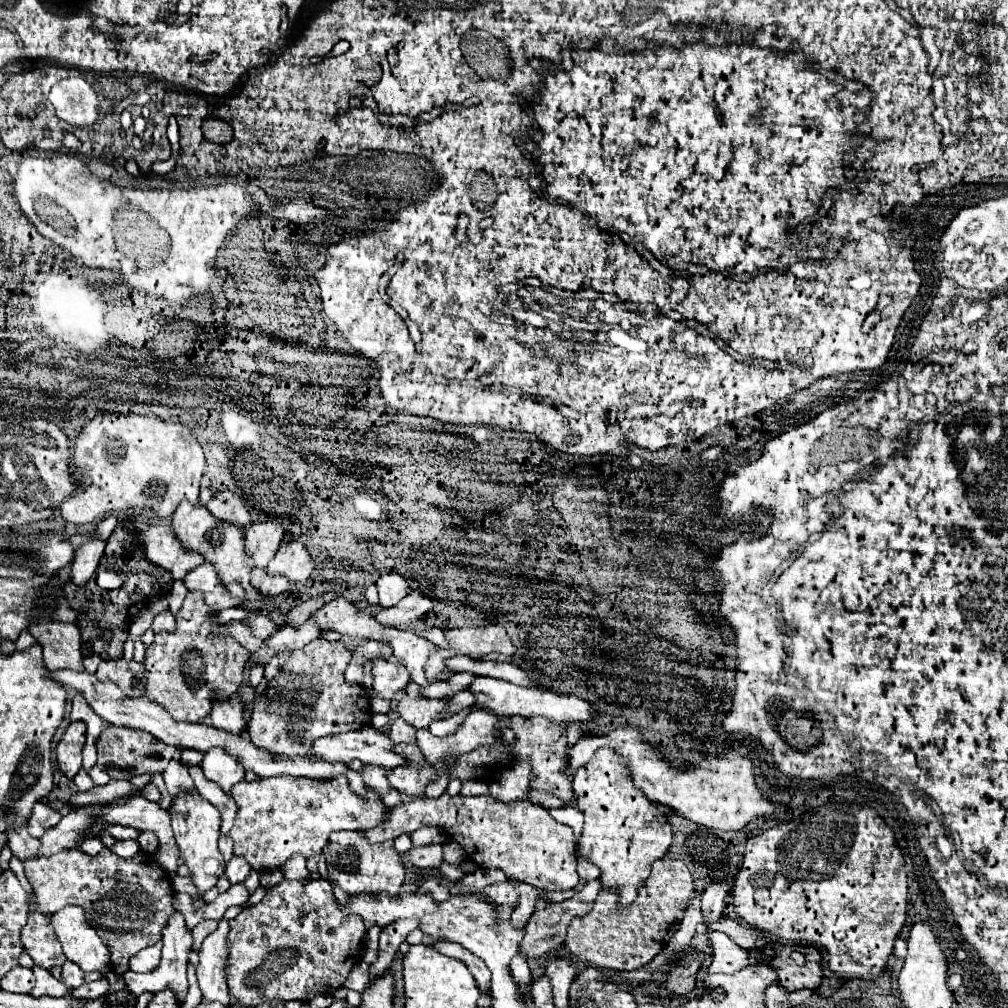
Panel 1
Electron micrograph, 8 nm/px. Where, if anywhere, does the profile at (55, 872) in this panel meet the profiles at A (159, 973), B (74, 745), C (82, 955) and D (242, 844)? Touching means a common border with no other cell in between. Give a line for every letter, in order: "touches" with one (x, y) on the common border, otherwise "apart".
A: touches (166, 923)
B: apart
C: touches (92, 927)
D: apart

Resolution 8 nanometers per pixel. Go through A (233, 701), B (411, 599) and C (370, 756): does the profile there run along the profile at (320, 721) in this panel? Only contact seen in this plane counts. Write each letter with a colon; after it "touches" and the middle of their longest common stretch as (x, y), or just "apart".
A: touches (246, 724)
B: apart
C: touches (333, 735)

